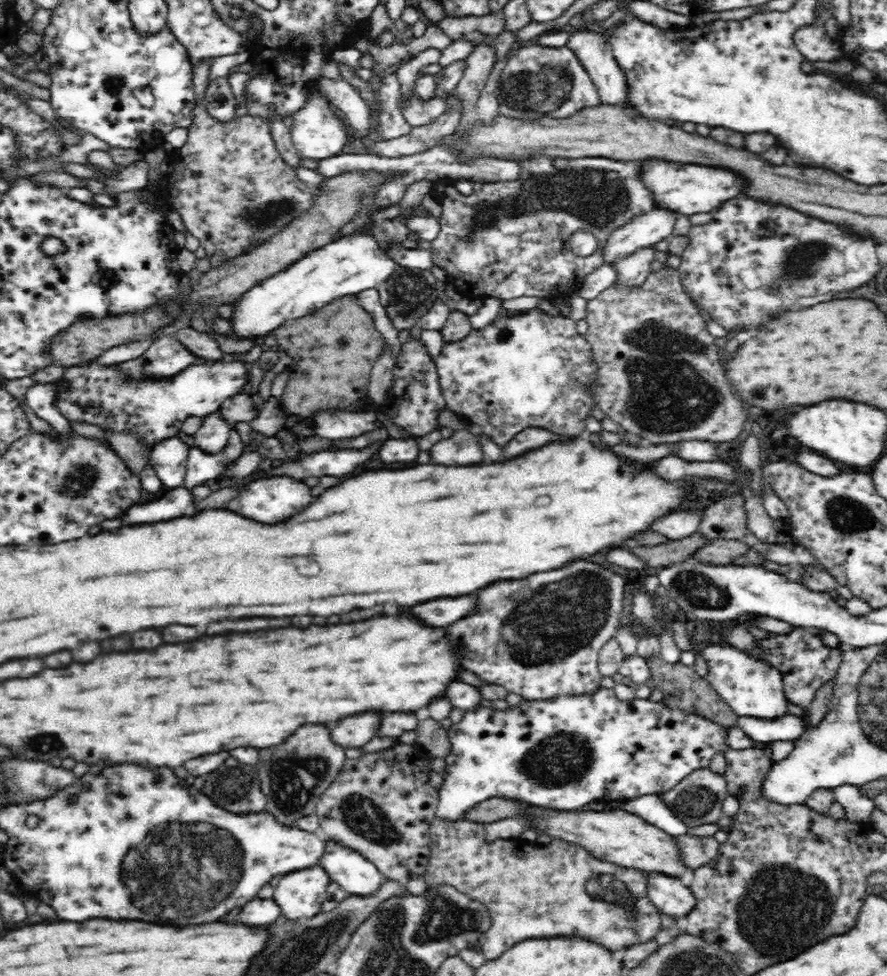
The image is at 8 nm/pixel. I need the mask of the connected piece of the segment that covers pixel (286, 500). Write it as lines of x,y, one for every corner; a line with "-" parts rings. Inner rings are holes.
274,476
274,478
258,479
258,482
250,482
242,488
240,492
242,498
242,508
240,514
246,518
252,518
262,524
276,524
284,522
294,514
300,514
306,510
308,504
312,504
312,494
310,488
302,481
286,476

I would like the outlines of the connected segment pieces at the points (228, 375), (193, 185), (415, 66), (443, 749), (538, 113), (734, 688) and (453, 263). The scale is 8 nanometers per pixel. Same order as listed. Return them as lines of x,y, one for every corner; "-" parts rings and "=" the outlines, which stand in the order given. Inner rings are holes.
222,358
220,360
208,361
207,363
196,363
188,366
172,378
166,380
136,380
136,382
120,382
125,380
120,376
121,372
115,370
115,366
102,366
90,361
86,366
68,366
64,370
58,385
58,396
56,404
60,411
70,422
86,422
99,426
104,430
108,429
132,429
136,431
142,439
148,441
148,445
153,446
159,440
174,437
180,430
182,423
190,416
206,417
216,413
221,404
236,394
244,393
244,386
250,380
251,365
240,358
=
210,60
203,61
193,66
192,81
196,99
191,112
191,124
190,128
187,128
188,133
184,144
180,148
173,149
169,152
170,166
174,166
174,170
172,170
172,174
170,174
169,178
165,180
164,190
170,195
168,196
168,202
170,202
171,210
174,210
174,212
180,216
180,220
182,220
184,228
188,230
188,234
198,238
199,246
202,246
202,248
206,250
206,260
210,262
213,268
218,268
224,266
224,264
228,264
230,260
236,258
236,256
248,254
248,252
252,252
254,248
266,244
274,235
280,234
284,228
288,228
294,220
302,218
310,208
314,207
315,194
314,190
300,179
296,170
290,165
287,165
286,161
282,158
281,152
278,151
277,141
273,138
270,120
258,116
249,116
247,114
246,116
232,118
232,120
228,120
228,122
221,122
209,116
204,108
204,102
206,102
205,93
209,85
208,72
210,72
=
429,48
419,52
410,60
402,63
400,68
396,68
394,75
398,78
400,83
400,97
402,103
412,101
417,95
415,92
415,85
420,70
428,65
436,64
441,57
440,49
=
432,717
421,720
415,728
415,743
436,758
445,758
450,753
448,730
440,727
=
536,41
522,44
508,58
498,76
496,99
500,115
524,121
564,120
582,108
601,104
597,87
573,49
567,45
550,48
=
705,645
697,650
708,661
706,680
738,716
774,720
788,715
790,701
784,692
782,672
766,659
732,646
=
534,153
534,155
526,157
511,157
510,160
514,161
519,167
517,179
475,182
473,183
474,190
468,196
458,192
455,185
456,181
450,178
438,178
432,182
431,188
433,190
431,195
442,206
442,214
439,218
441,227
436,238
430,241
429,253
433,263
446,272
449,288
466,298
483,299
492,297
508,300
520,298
521,296
534,296
546,300
564,299
568,297
568,294
578,292
583,284
584,277
604,264
601,260
601,250
605,245
608,233
623,224
629,223
635,216
646,214
656,207
654,197
646,191
646,188
638,180
638,168
636,168
638,162
618,162
618,160
610,160
610,158
604,158
604,156
586,156
586,158
560,158
560,156
556,156
556,158
550,158
550,156
542,155
542,153
-
574,232
589,232
596,238
597,245
592,254
580,256
572,251
570,240

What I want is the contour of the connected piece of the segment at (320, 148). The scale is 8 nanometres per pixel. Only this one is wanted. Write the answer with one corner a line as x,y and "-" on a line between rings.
312,96
302,110
292,114
290,135
303,158
316,160
340,155
348,141
344,124
320,96

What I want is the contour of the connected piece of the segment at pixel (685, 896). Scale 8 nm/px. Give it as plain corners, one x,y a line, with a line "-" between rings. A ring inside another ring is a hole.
641,871
646,881
646,892
649,899
664,912
674,918
685,916
694,906
692,891
680,879
666,875
650,874

